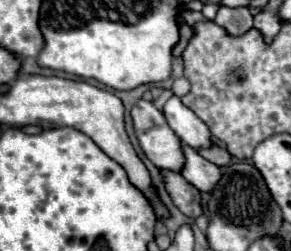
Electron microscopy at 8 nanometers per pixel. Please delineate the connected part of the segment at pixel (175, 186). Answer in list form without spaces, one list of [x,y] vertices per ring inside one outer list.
[[[160,171],[162,179],[164,179],[164,185],[166,185],[166,191],[168,195],[172,197],[172,203],[190,219],[196,219],[200,213],[202,213],[202,207],[200,207],[200,193],[196,187],[192,187],[180,173],[176,171]]]

